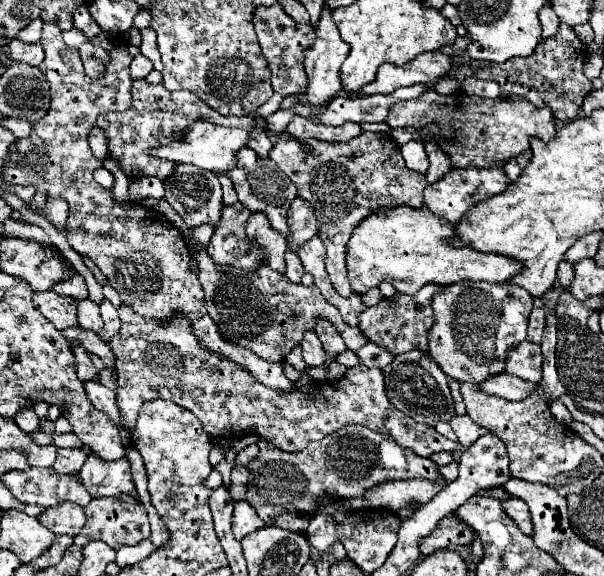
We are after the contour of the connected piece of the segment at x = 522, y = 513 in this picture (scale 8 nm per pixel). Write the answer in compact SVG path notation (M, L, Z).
M504 500L500 502L504 506L504 512L508 512L508 516L516 522L516 526L524 532L524 534L530 534L532 532L532 522L530 522L530 512L528 512L528 506L522 502L522 500Z

